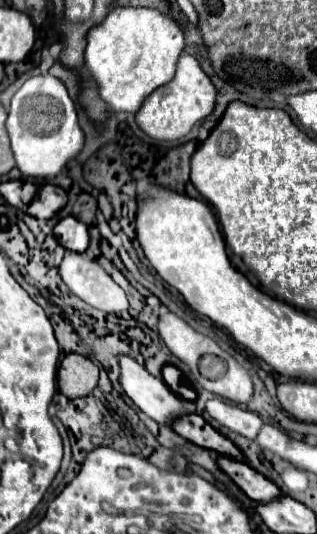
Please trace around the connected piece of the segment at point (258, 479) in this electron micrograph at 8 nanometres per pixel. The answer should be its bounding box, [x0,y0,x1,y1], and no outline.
[216,455,282,503]

